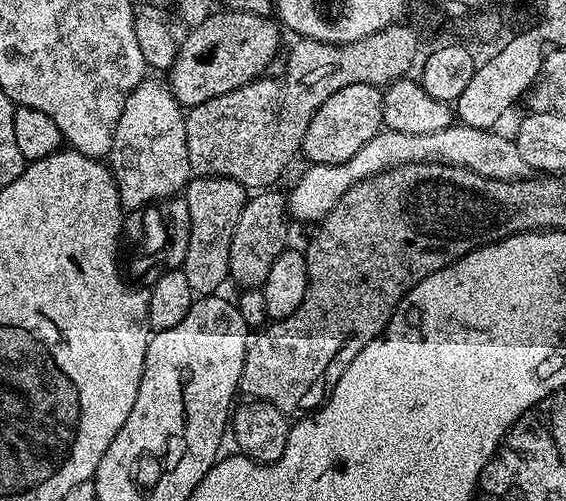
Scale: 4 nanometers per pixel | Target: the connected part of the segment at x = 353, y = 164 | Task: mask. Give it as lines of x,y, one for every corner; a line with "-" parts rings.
453,124
442,128
442,132
426,132
411,134
410,132
394,132
387,128
375,134
350,160
342,164
312,164
308,171
292,186
292,191
286,194
286,210
293,219
300,222
319,224
324,217
362,180
389,170
392,166
401,166
414,162
445,162
451,166
470,168
487,178
494,180
516,181
527,178
530,168
526,160
522,160
522,152
518,152
515,141
504,134
496,134
495,129
472,128
466,125

